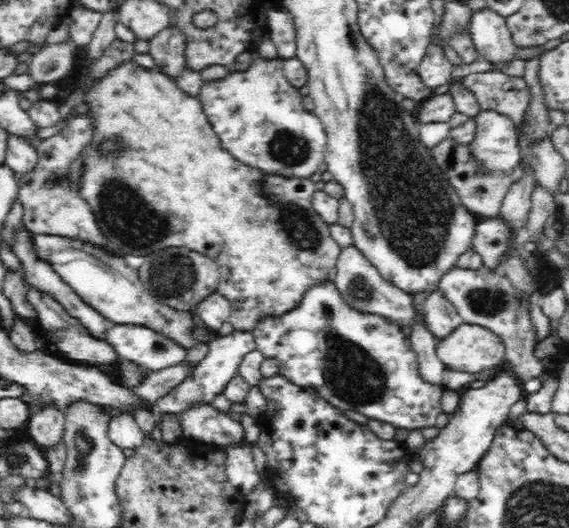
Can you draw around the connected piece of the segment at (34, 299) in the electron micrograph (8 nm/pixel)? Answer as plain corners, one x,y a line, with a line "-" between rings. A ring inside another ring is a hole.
25,281
25,299
36,309
38,313
38,322
41,325
41,331
50,339
61,352
64,352
69,361
82,364
101,365
103,367
111,366
116,359
117,352
113,346
105,341
95,339
89,335
89,332
81,325
77,318
71,316
63,307
63,304
47,290
38,288
36,284

